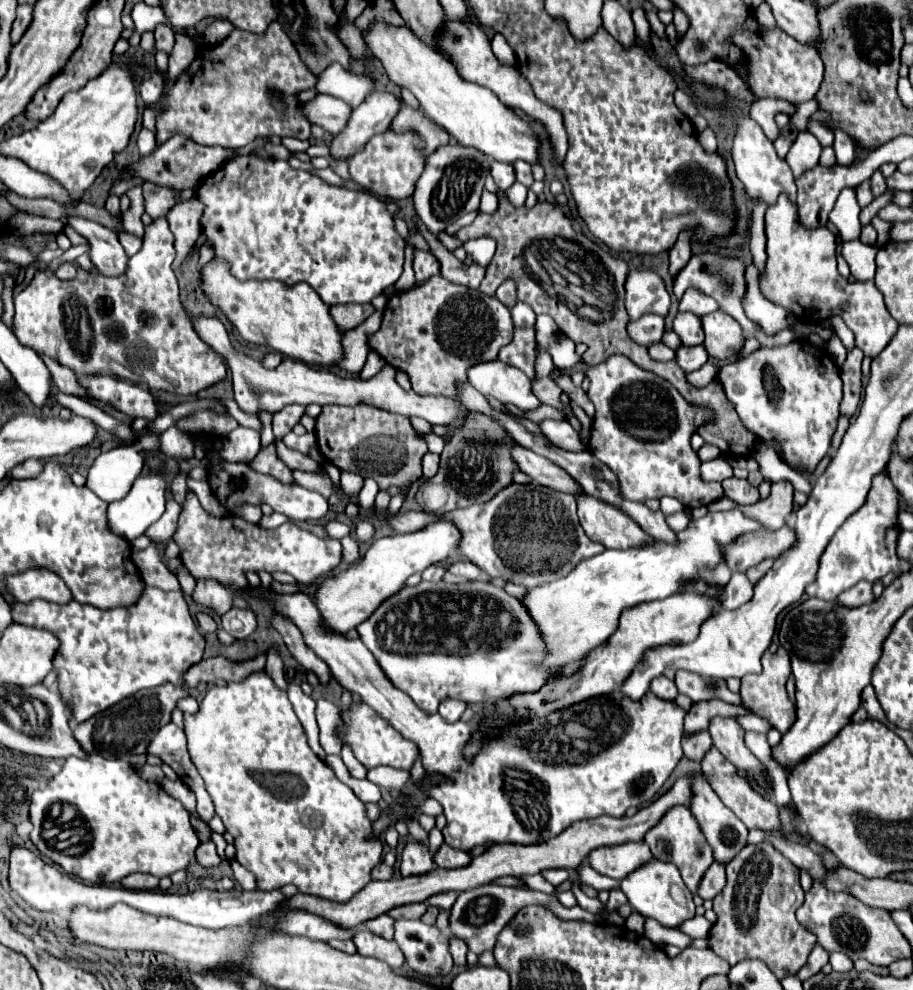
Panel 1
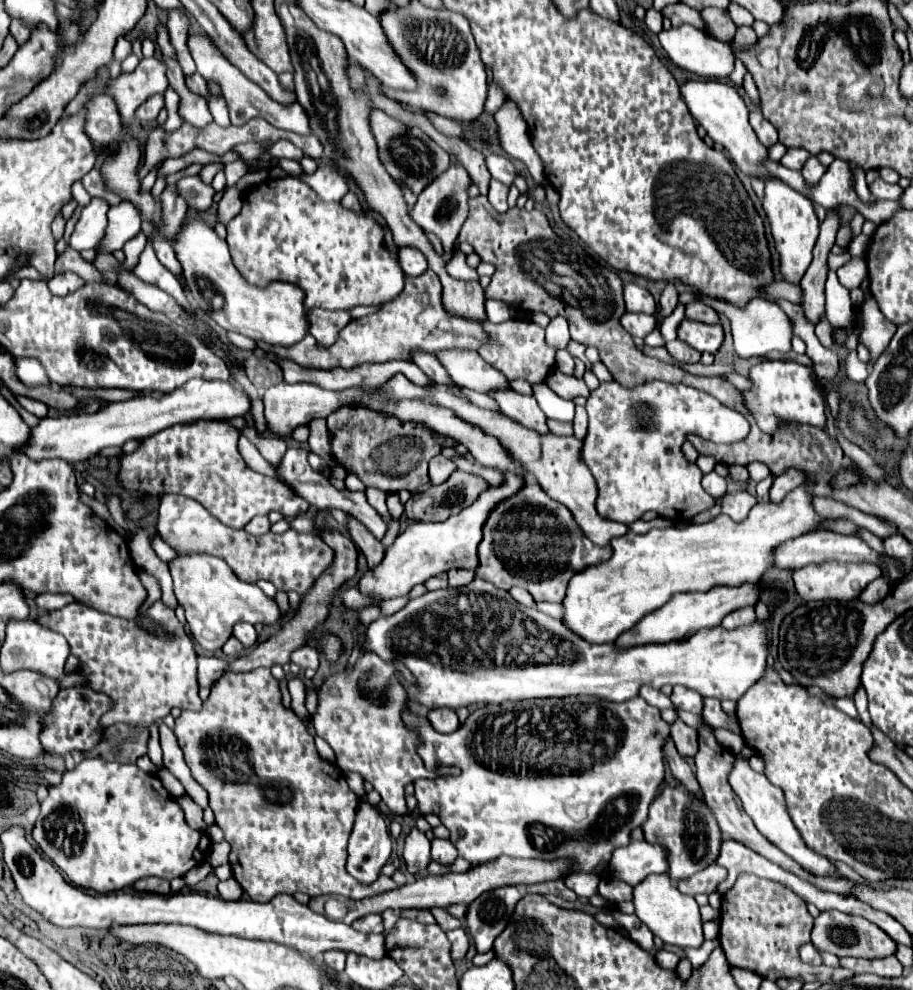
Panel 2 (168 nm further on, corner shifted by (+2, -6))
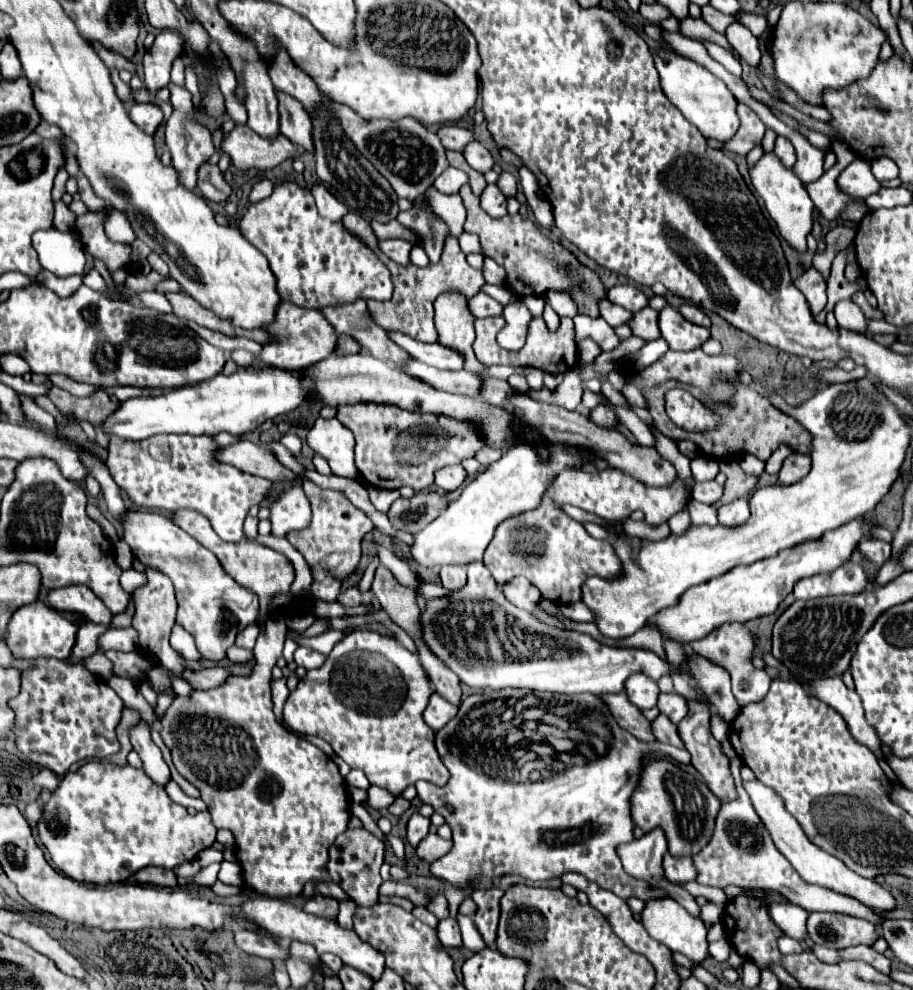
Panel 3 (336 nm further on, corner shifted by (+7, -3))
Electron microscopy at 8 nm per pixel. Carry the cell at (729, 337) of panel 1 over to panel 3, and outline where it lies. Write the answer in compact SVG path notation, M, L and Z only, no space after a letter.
M665 307L659 311L659 331L673 351L693 351L699 349L705 339L711 337L709 329L689 323L677 309Z

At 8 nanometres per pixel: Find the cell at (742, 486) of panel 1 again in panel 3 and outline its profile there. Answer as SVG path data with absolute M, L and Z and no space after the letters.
M745 497L719 507L719 525L723 527L737 527L747 519L749 519L749 501Z

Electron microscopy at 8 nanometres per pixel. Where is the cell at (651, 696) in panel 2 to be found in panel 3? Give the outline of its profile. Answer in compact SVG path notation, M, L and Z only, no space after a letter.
M635 673L625 681L625 693L629 697L629 701L639 707L641 711L651 709L657 705L657 695L659 695L659 687L653 679L649 679L643 673Z

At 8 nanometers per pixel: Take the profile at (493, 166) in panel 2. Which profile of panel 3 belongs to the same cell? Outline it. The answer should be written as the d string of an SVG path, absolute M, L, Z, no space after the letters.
M471 141L463 147L463 157L465 161L479 173L487 173L493 167L493 159L491 153L479 143L479 141Z

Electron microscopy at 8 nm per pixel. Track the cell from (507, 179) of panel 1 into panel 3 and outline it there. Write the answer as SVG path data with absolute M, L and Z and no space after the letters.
M487 185L487 189L481 195L481 207L491 217L505 217L507 215L507 197L495 185Z

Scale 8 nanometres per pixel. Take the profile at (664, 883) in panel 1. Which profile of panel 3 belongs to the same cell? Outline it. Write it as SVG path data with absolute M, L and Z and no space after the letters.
M661 899L661 901L651 901L647 903L647 907L643 909L643 925L649 931L649 935L653 939L657 939L659 943L667 945L671 951L683 953L685 957L689 957L695 963L703 963L707 961L709 949L707 949L707 927L701 919L695 919L693 915L687 913L685 907L681 907L675 899Z

